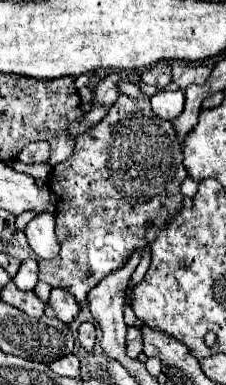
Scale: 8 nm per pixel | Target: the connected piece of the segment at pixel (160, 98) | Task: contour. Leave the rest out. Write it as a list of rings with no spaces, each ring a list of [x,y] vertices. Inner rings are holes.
[[[161,90],[155,96],[151,96],[151,108],[163,120],[177,118],[183,112],[183,104],[185,104],[185,94],[181,90],[177,92]]]

